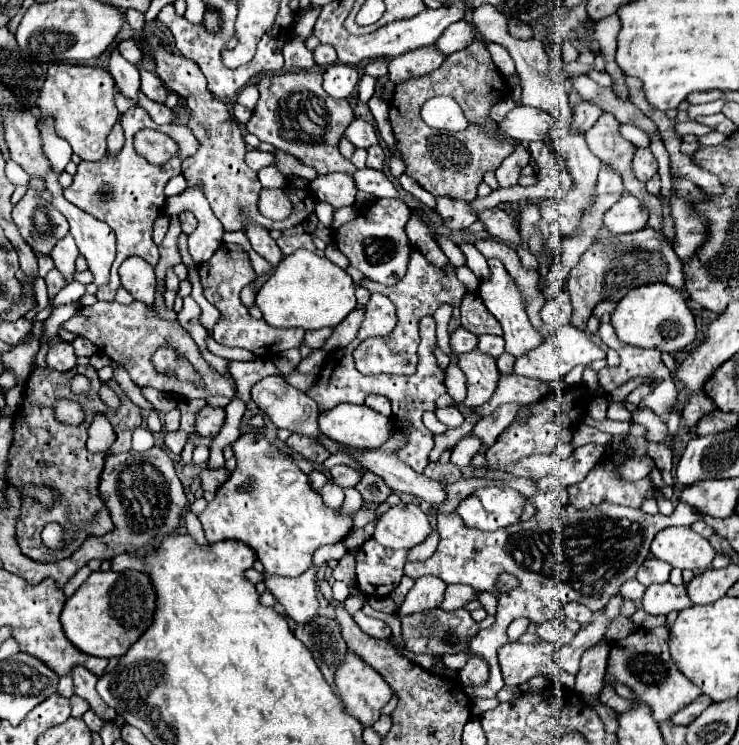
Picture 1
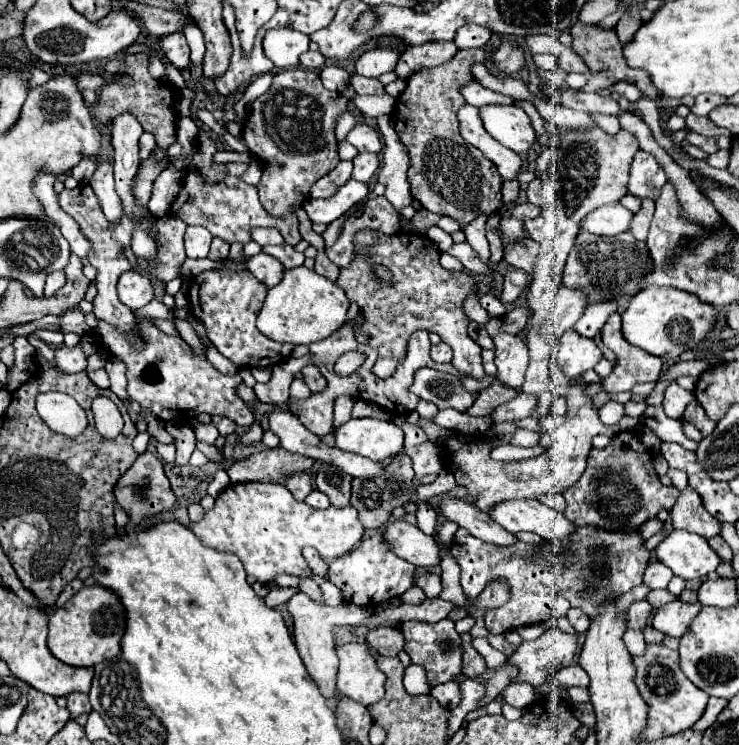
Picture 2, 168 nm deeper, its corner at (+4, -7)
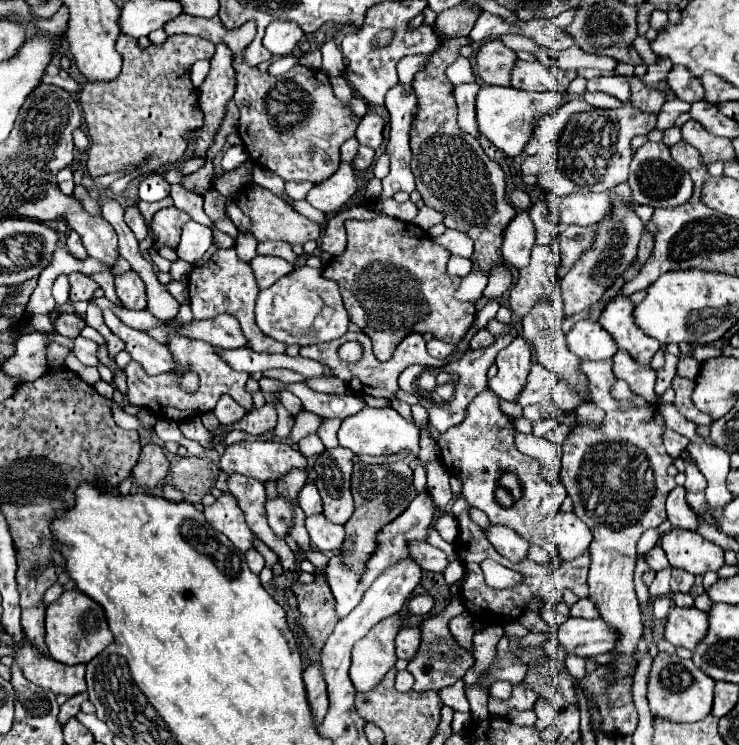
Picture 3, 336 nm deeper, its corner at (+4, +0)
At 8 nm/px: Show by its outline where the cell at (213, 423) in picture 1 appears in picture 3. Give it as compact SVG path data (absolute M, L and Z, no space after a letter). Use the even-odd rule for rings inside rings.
M222 396L212 412L216 414L216 418L220 420L222 426L230 426L232 422L238 422L246 414L246 410L242 406L238 406L230 396Z

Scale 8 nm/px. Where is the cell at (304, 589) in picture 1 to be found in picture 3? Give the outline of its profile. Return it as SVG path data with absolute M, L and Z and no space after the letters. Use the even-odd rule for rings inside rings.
M310 662L304 668L304 684L308 692L308 702L312 706L312 714L316 718L316 724L320 724L328 712L328 692L324 674L320 670L320 662Z

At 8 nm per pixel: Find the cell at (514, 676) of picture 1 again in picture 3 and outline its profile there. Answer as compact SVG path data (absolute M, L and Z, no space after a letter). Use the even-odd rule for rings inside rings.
M570 616L554 630L554 638L564 646L566 654L586 658L612 650L616 634L600 618L580 620Z

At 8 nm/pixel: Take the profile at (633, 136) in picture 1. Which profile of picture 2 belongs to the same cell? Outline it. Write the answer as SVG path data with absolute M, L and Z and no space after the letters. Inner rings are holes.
M588 113L594 117L594 121L608 133L616 133L620 129L620 123L618 123L618 117L616 115L604 115L604 113Z

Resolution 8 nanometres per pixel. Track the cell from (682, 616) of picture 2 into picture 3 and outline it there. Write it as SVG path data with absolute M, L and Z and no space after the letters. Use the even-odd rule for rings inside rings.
M672 606L664 626L664 638L674 646L684 646L688 650L694 650L696 644L704 638L706 630L708 630L706 612L694 606L692 608Z

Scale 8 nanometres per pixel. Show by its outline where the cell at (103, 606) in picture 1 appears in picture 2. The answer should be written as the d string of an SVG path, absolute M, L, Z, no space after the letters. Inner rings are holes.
M92 585L82 587L66 605L52 611L48 649L54 657L58 657L66 665L92 667L120 653L122 635L124 635L124 607L120 605L120 599L108 589Z

